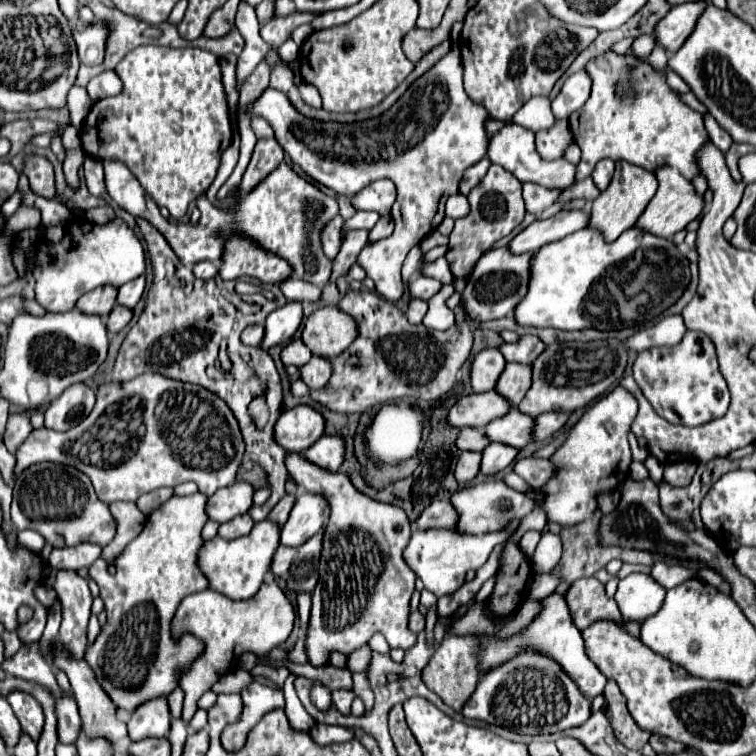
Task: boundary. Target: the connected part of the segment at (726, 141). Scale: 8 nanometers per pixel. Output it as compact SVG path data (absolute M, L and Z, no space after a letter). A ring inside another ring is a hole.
M704 115L704 123L706 123L706 131L708 131L708 135L710 135L710 141L712 141L722 153L726 153L726 151L730 149L730 145L732 145L730 133L726 133L710 115Z

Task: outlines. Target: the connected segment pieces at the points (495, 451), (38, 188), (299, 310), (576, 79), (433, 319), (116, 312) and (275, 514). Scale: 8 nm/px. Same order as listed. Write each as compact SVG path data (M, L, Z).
M490 443L484 451L482 451L482 467L480 473L482 475L496 475L498 471L506 469L518 455L518 449L510 447L510 445L502 445L502 443Z
M32 155L26 159L26 167L24 167L26 177L30 179L30 189L32 193L44 197L44 199L52 199L56 193L54 187L54 171L48 159Z
M288 301L288 305L272 311L266 319L266 337L262 347L268 349L278 343L286 343L302 325L304 319L304 307L302 303Z
M582 69L578 73L570 75L564 81L564 87L560 89L560 93L554 97L554 101L552 101L554 117L556 119L570 117L574 111L578 111L584 105L588 95L590 95L590 77Z
M446 285L442 289L442 293L438 293L436 297L430 299L430 309L424 317L424 325L428 329L438 329L438 331L446 331L454 325L454 313L452 309L448 309L446 299L450 299L450 295L454 293L454 285Z
M116 305L108 317L108 331L110 335L116 335L118 331L122 331L134 317L134 311L132 309L126 309L122 305Z
M286 493L286 497L282 497L282 501L278 501L278 505L272 509L272 513L268 515L268 519L276 521L278 525L284 525L286 519L288 519L288 513L292 509L292 505L294 505L294 495Z

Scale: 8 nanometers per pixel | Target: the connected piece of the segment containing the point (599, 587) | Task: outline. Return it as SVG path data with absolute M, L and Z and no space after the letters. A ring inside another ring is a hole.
M596 577L574 581L570 591L566 593L566 601L570 607L572 619L580 631L594 621L600 621L600 619L618 621L622 617L616 601L606 595L604 585Z

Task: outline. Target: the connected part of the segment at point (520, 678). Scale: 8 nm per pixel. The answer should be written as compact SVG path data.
M534 649L518 653L514 661L490 669L478 681L478 689L466 701L462 715L468 719L480 719L492 725L506 727L524 735L556 733L586 723L590 717L590 699L582 697L578 685L574 687L556 661L550 661L546 653L534 653Z

